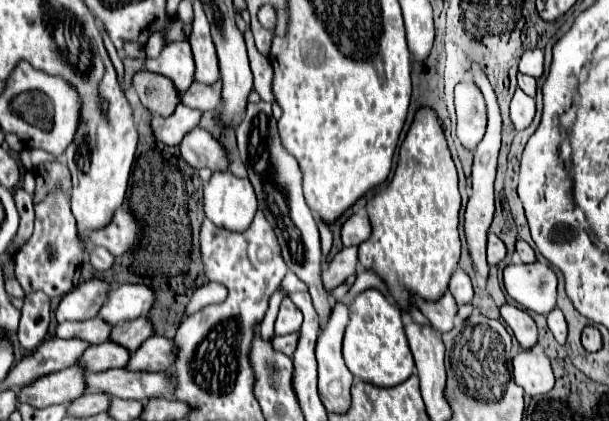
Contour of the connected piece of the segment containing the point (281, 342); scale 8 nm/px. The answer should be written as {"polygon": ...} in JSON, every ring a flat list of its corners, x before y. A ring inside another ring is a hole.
{"polygon":[[292,333,292,335,286,335,286,337,274,337,272,339,272,343,274,343,274,349,280,349,282,353,286,353,288,357,292,357,294,355,294,351,296,351,296,343,298,343,298,337,300,337,300,333]]}

